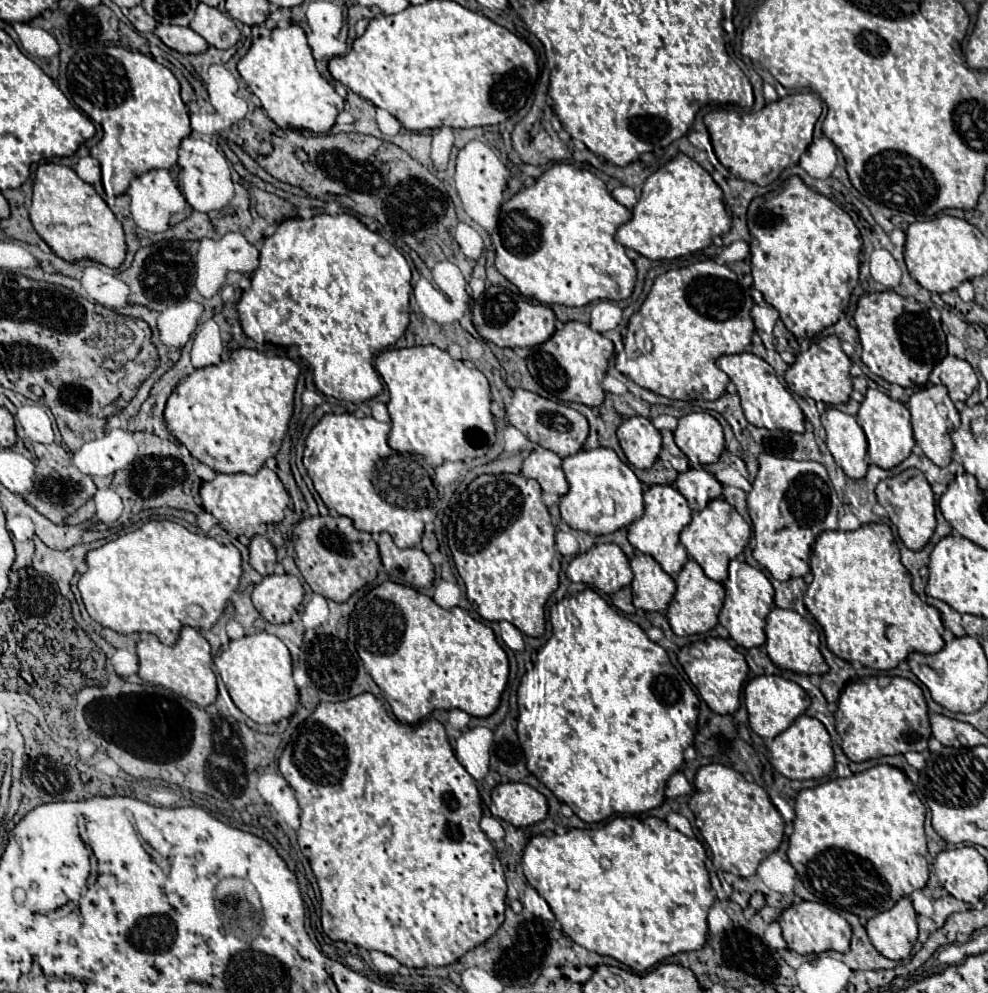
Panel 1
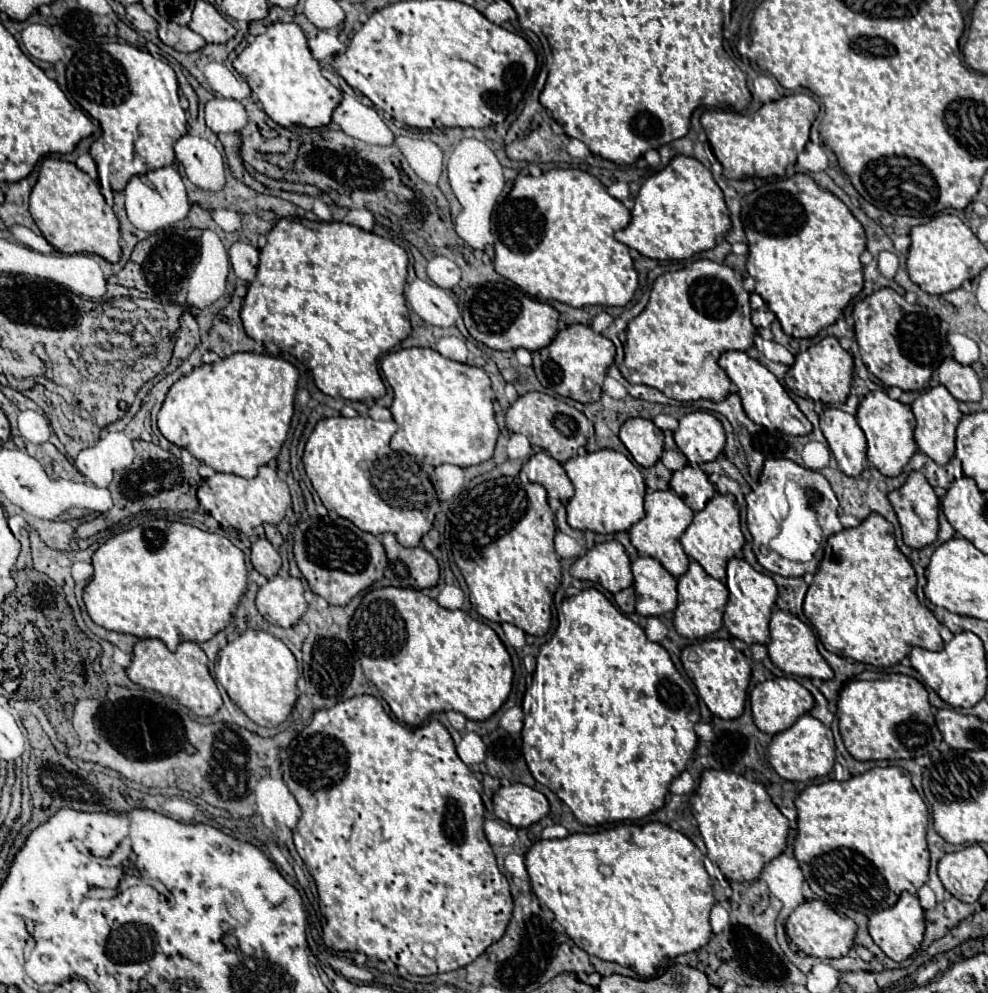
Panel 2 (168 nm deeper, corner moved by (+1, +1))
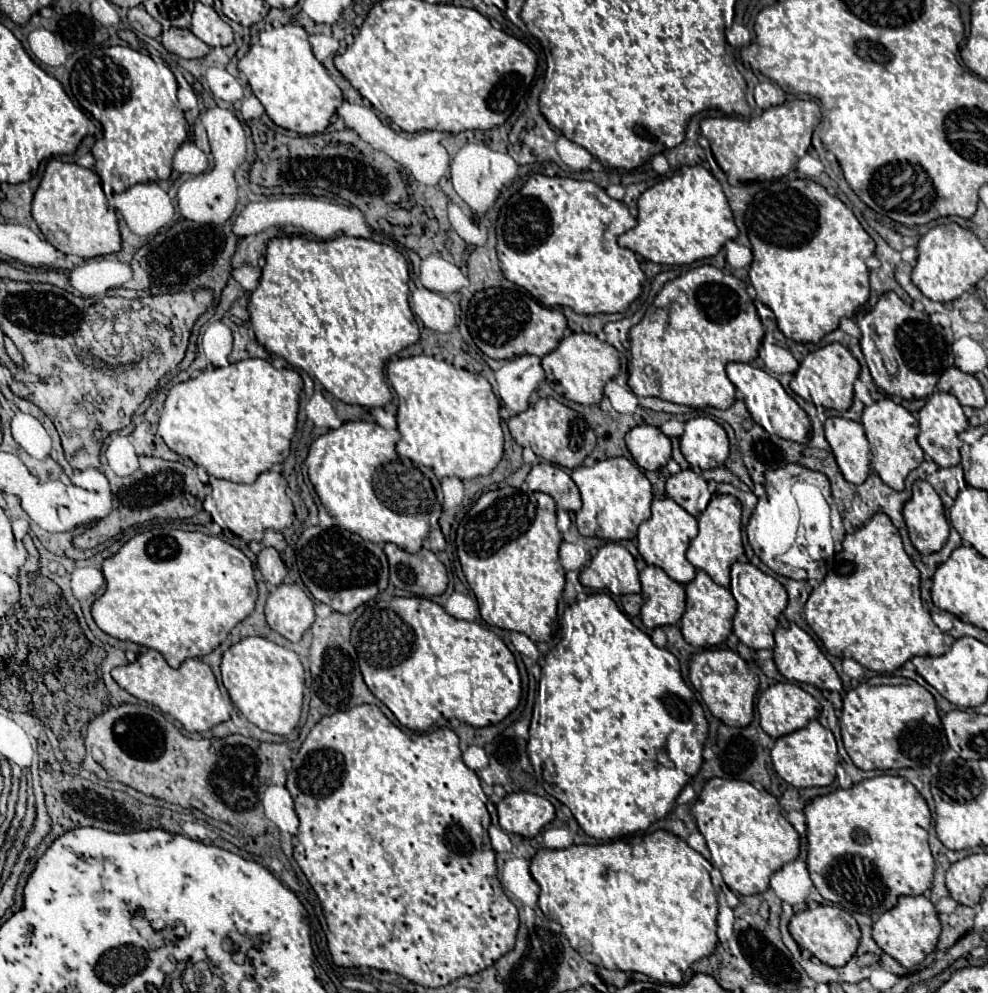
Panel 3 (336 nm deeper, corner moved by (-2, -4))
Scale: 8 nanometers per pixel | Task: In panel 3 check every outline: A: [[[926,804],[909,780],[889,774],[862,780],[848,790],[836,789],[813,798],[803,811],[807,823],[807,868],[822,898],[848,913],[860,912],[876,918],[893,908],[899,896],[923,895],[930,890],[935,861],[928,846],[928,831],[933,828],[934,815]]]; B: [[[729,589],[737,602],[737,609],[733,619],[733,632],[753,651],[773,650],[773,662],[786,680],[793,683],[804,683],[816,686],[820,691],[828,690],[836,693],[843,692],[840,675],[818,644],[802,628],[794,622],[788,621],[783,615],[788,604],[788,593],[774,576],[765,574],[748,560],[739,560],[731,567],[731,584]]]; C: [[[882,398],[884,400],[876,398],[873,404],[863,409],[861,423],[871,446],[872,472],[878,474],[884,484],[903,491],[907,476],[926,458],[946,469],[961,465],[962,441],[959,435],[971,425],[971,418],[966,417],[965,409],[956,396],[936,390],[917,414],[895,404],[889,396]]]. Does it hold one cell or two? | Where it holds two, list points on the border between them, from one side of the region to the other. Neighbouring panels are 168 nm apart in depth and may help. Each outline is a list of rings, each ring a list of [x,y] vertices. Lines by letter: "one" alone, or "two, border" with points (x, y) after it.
A: one
B: two, border (782, 615), (778, 618), (773, 630), (773, 649)
C: two, border (916, 414), (915, 416), (918, 421), (916, 441), (926, 457)

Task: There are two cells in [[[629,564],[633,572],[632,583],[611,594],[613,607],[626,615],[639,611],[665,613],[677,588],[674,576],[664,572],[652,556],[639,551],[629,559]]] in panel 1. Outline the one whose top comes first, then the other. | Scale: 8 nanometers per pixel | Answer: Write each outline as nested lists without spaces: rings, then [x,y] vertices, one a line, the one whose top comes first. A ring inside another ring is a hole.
[[[639,551],[629,559],[629,564],[633,572],[634,607],[645,614],[665,613],[677,588],[674,576],[664,572],[652,556]]]
[[[631,585],[624,586],[624,588],[621,588],[618,592],[611,594],[611,599],[613,607],[615,607],[618,612],[626,615],[633,615],[639,612],[636,607],[634,607]]]

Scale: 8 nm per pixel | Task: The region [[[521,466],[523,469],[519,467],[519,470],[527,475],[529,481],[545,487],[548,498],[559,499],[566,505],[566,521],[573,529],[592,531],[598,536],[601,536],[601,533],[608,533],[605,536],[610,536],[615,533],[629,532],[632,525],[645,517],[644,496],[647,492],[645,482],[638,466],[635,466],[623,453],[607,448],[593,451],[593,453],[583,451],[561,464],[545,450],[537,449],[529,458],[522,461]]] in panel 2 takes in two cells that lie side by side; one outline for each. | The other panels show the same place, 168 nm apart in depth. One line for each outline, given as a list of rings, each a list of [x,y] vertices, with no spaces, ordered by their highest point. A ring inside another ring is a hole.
[[[607,448],[593,453],[583,451],[562,465],[574,488],[572,499],[565,504],[566,521],[573,529],[592,531],[598,536],[601,536],[601,533],[608,533],[605,536],[610,536],[615,533],[629,532],[632,525],[645,517],[644,496],[647,492],[645,482],[638,466],[635,466],[623,453]]]
[[[545,450],[533,451],[529,458],[522,461],[519,470],[527,475],[529,481],[545,487],[548,498],[559,499],[564,505],[572,499],[573,484],[567,476],[563,465],[553,459]]]

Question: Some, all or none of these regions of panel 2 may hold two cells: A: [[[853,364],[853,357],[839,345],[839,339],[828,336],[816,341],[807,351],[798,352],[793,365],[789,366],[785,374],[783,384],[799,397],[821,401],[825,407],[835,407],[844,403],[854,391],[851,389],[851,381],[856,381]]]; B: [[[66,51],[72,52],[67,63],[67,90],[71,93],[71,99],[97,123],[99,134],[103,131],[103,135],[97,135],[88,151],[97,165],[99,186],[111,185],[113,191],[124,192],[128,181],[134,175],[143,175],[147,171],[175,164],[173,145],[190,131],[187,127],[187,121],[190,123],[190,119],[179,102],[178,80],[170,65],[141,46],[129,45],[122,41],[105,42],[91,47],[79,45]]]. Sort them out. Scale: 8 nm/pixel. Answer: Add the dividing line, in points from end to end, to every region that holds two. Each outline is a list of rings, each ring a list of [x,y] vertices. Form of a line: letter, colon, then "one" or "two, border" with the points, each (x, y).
A: one
B: one

